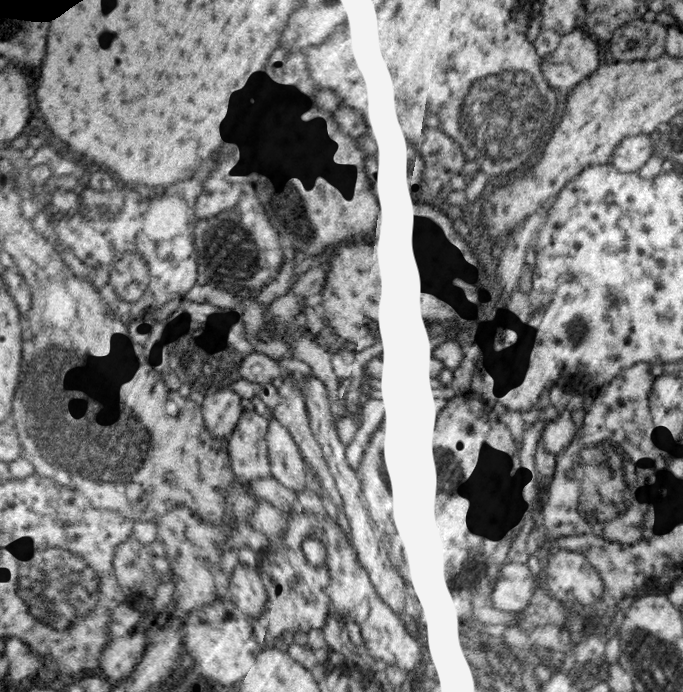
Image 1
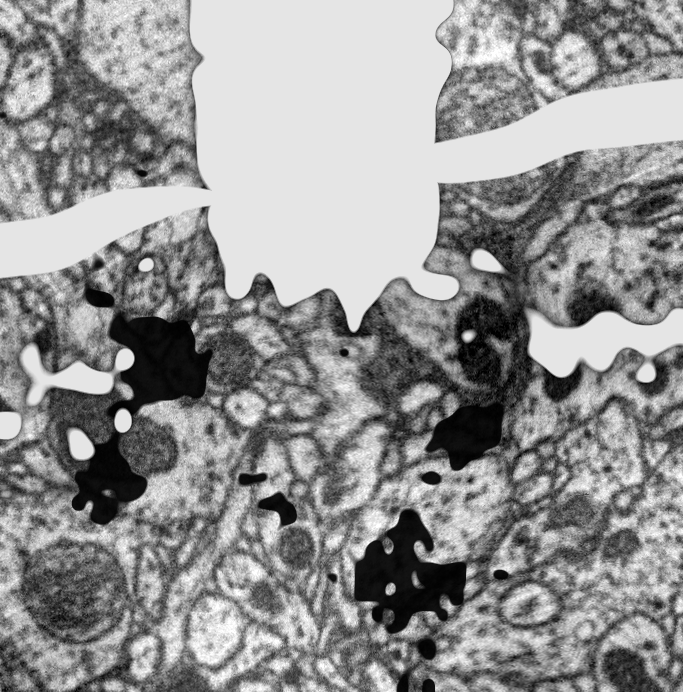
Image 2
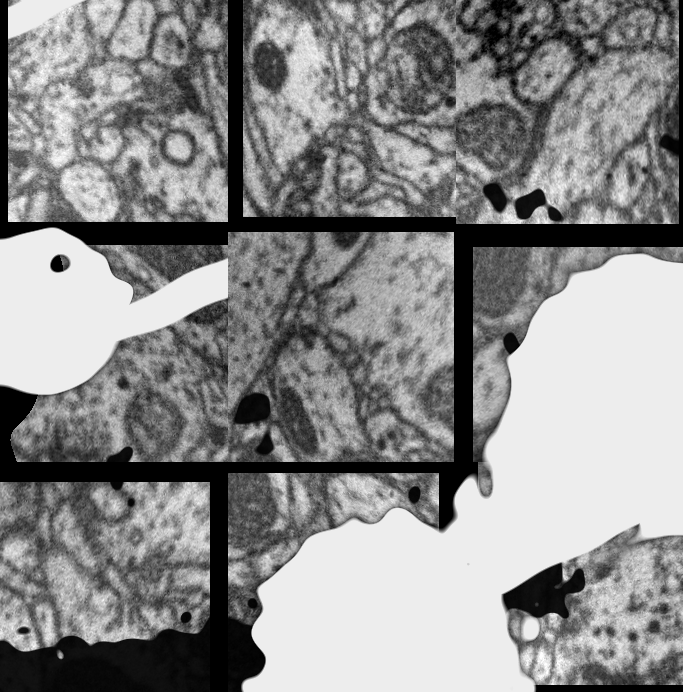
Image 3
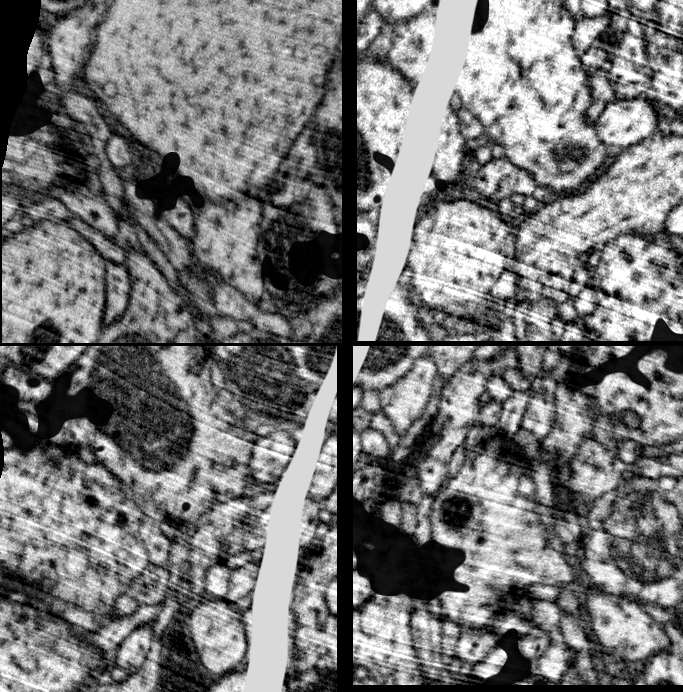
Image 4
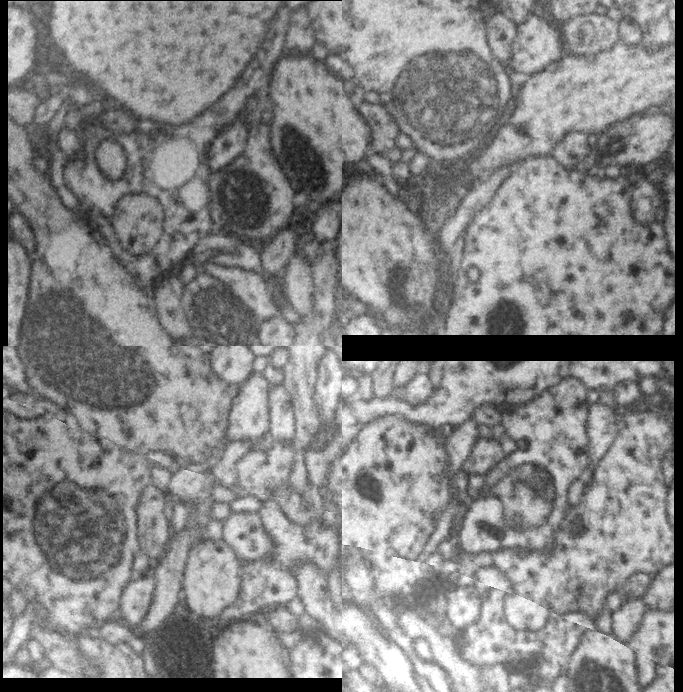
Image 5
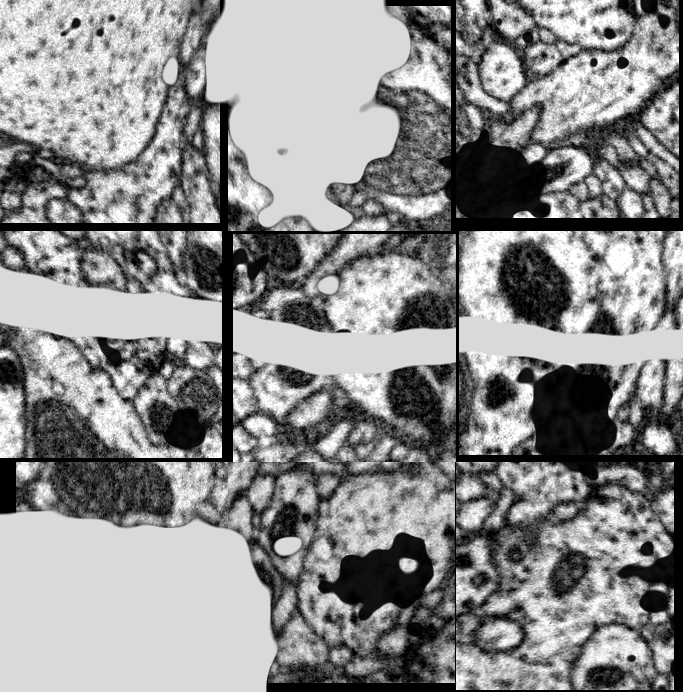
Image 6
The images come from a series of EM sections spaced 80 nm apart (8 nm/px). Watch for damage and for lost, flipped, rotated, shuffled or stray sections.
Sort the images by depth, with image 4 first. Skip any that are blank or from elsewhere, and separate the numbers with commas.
4, 3, 1, 5, 2, 6

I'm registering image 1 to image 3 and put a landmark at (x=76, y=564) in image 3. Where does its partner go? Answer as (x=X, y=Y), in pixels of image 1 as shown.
(x=51, y=255)

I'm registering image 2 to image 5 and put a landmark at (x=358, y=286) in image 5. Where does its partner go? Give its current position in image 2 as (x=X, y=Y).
(x=423, y=338)

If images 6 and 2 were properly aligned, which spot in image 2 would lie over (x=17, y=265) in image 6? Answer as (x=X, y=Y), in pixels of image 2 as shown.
(x=69, y=280)

